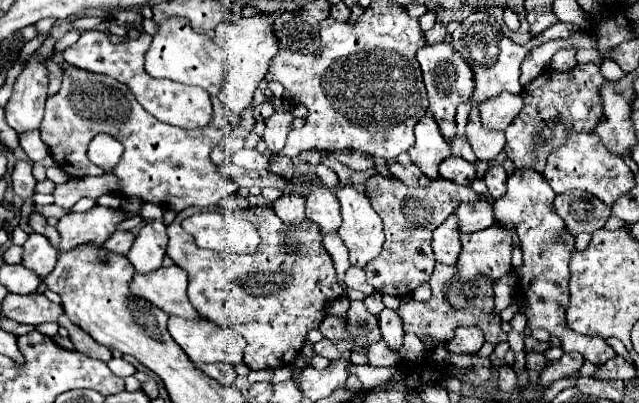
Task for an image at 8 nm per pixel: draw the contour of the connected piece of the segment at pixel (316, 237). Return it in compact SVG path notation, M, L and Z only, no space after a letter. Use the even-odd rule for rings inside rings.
M256 206L242 210L242 218L250 220L258 234L260 234L260 246L256 254L224 254L224 252L212 252L212 258L208 262L206 252L202 252L194 238L183 230L182 220L175 218L168 226L168 250L166 254L172 258L176 266L186 270L188 274L188 296L192 306L206 318L220 326L232 328L238 334L242 334L248 342L244 350L244 362L250 370L264 370L264 368L280 368L292 364L292 360L300 354L300 348L306 340L306 334L312 328L318 328L320 322L326 318L326 308L330 302L340 298L344 294L344 288L336 280L336 270L332 264L330 254L322 246L322 232L312 224L312 220L304 220L300 224L284 224L268 206ZM286 244L294 248L294 254L286 254Z

